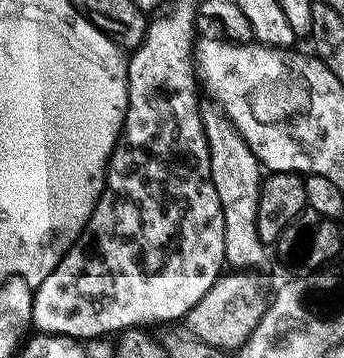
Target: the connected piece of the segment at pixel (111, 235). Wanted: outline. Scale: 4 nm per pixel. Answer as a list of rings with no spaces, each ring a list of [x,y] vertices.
[[[161,16],[158,20],[154,20],[154,18],[150,19],[141,44],[132,49],[127,63],[129,65],[129,73],[127,74],[127,98],[129,101],[127,102],[127,110],[125,111],[125,125],[122,126],[121,136],[117,139],[117,144],[113,148],[113,153],[109,159],[109,169],[105,171],[105,189],[101,192],[99,202],[87,222],[87,226],[81,231],[81,239],[75,241],[71,246],[71,250],[67,250],[67,254],[59,262],[59,266],[55,266],[55,270],[51,270],[51,274],[47,274],[47,278],[43,278],[43,282],[33,293],[32,327],[36,329],[38,333],[47,336],[70,336],[70,338],[78,342],[92,342],[98,338],[109,338],[114,334],[120,334],[124,332],[126,328],[145,328],[146,326],[153,326],[149,324],[165,324],[168,320],[177,320],[177,322],[184,321],[188,312],[199,302],[199,298],[203,298],[203,294],[207,294],[207,290],[211,290],[211,286],[215,286],[215,282],[223,275],[223,269],[226,267],[225,243],[223,242],[223,206],[219,202],[219,194],[215,194],[215,182],[211,182],[211,158],[207,150],[207,140],[203,134],[199,98],[196,94],[196,90],[197,88],[199,90],[199,86],[198,83],[196,86],[193,82],[193,76],[195,80],[195,35],[193,36],[193,32],[189,28],[173,28],[173,20],[169,16]]]

